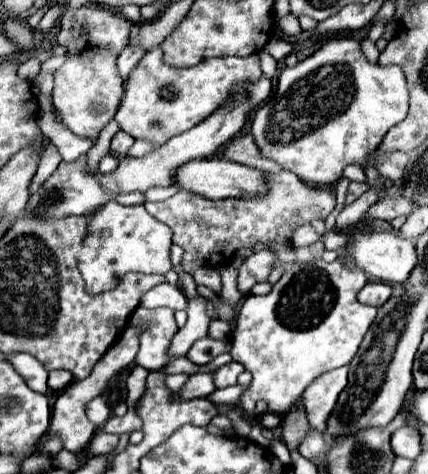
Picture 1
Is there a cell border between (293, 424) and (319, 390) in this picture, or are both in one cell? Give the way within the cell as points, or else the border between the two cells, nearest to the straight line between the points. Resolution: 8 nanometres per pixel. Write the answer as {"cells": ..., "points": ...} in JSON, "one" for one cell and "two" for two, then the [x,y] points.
{"cells":"two","points":[[300,405],[304,407],[304,409],[306,410],[307,418],[310,422],[310,425],[312,426],[312,429]]}

